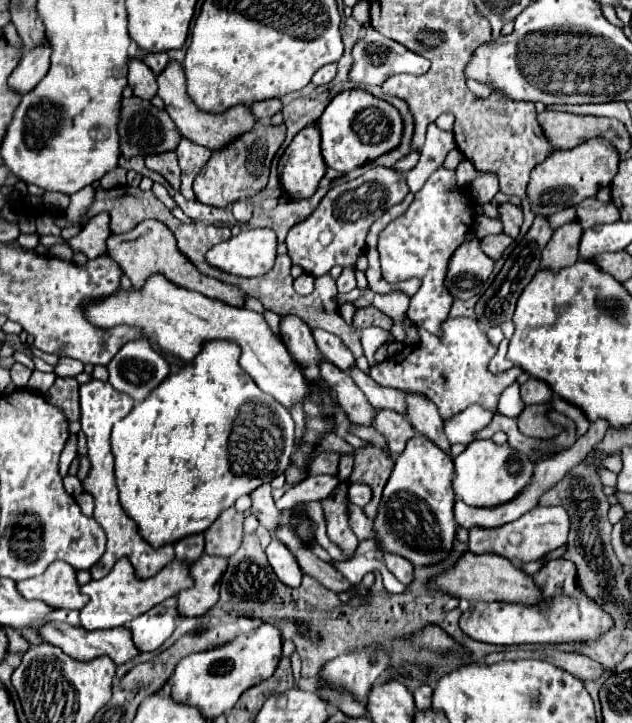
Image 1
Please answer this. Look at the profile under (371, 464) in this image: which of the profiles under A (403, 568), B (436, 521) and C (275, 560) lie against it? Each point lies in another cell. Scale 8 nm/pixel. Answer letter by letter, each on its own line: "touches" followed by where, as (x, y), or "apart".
A: apart
B: touches (382, 489)
C: apart

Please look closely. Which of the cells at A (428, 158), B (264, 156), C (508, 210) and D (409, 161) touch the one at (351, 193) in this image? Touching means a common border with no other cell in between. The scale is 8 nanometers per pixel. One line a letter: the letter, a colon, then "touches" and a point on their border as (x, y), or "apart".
A: touches (405, 182)
B: apart
C: apart
D: touches (396, 170)

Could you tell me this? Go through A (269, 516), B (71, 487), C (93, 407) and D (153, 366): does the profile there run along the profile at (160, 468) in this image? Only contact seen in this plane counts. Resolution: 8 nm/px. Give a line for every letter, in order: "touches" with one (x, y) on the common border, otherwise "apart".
A: touches (259, 487)
B: apart
C: touches (117, 489)
D: touches (155, 387)

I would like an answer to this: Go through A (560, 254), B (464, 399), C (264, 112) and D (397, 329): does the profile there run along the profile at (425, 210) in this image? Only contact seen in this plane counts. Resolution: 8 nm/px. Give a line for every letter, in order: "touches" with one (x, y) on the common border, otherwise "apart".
A: apart
B: touches (441, 328)
C: apart
D: touches (408, 306)

